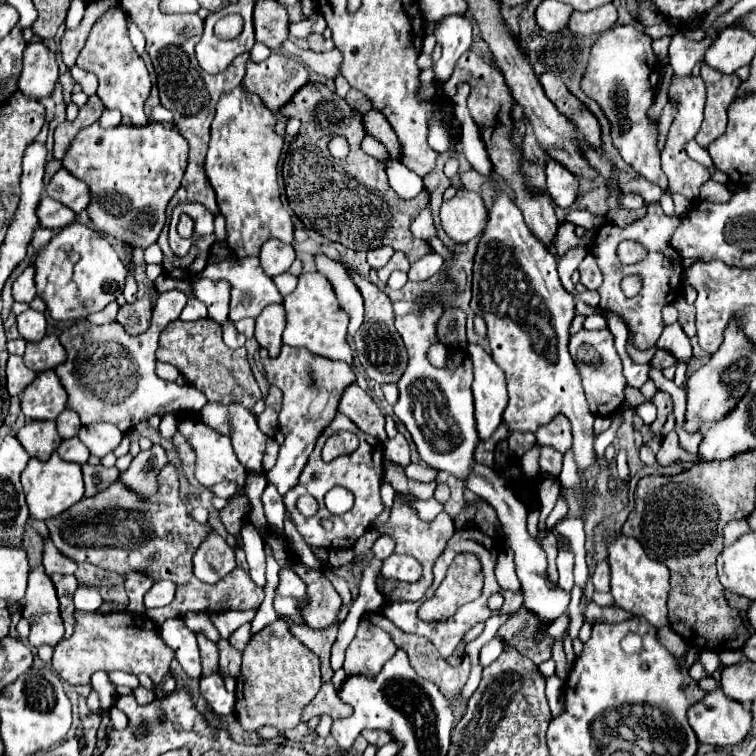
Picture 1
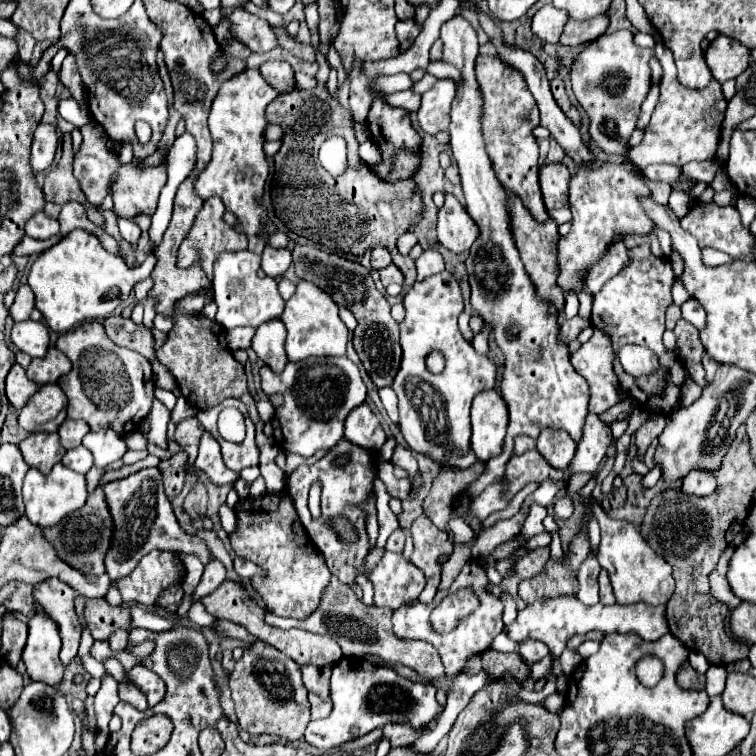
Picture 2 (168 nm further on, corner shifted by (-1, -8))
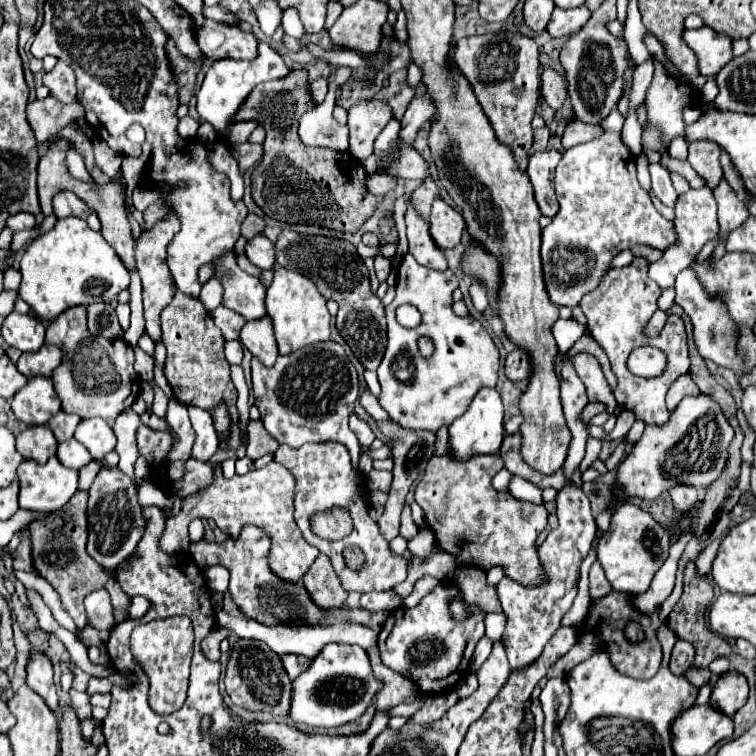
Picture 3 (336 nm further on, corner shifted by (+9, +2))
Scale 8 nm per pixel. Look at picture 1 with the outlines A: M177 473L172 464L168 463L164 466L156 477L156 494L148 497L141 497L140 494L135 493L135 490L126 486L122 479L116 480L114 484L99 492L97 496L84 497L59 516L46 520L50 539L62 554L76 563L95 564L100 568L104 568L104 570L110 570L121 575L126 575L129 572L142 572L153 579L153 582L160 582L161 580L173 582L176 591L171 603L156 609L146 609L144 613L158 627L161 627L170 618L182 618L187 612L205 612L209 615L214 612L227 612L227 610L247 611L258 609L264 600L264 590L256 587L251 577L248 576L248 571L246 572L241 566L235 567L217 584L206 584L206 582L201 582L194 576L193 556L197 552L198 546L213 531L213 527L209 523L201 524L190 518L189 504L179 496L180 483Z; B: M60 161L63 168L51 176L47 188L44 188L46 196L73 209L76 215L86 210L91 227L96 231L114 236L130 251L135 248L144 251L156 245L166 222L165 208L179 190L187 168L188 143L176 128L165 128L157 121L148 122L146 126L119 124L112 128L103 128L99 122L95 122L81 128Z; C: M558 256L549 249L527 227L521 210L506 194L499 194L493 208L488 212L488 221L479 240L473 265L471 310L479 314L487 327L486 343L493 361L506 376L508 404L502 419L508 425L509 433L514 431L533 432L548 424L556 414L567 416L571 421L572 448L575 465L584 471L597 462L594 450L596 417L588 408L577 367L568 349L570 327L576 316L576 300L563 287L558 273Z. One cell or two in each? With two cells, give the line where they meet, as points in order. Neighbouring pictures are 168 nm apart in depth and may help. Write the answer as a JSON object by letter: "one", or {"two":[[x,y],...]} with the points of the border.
{"A":"one","B":{"two":[[63,168],[80,179],[89,189],[89,203],[86,209]]},"C":"one"}

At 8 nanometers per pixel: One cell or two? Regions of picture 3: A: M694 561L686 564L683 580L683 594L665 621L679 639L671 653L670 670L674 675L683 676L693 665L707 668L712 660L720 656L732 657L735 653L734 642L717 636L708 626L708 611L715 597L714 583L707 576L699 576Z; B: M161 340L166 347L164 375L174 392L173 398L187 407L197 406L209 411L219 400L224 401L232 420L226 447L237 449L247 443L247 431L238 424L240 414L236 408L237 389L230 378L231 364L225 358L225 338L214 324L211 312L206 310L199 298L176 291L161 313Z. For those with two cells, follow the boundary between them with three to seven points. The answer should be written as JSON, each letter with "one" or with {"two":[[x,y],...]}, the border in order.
{"A":{"two":[[679,640],[685,639],[693,646],[693,664]]},"B":"one"}

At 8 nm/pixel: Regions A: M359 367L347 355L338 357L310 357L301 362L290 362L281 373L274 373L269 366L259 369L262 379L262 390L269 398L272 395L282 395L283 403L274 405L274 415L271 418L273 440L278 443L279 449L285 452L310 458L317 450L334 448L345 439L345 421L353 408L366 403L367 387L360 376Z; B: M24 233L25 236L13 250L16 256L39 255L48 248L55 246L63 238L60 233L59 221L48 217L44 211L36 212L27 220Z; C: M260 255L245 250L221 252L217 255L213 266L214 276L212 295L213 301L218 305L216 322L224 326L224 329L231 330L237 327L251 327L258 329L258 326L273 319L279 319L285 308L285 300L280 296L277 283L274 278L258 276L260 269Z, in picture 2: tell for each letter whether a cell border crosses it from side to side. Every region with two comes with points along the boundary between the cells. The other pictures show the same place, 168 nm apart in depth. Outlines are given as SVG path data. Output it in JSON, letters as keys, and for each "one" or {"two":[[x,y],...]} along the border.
{"A":"one","B":{"two":[[59,233],[45,239],[25,235]]},"C":"one"}

